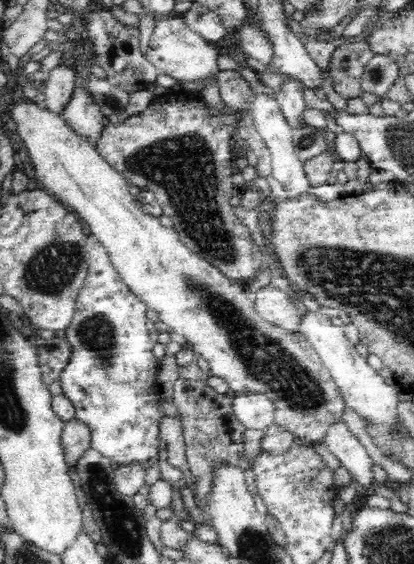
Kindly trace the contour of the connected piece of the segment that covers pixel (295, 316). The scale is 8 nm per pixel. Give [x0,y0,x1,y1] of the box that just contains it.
[254,286,301,331]

